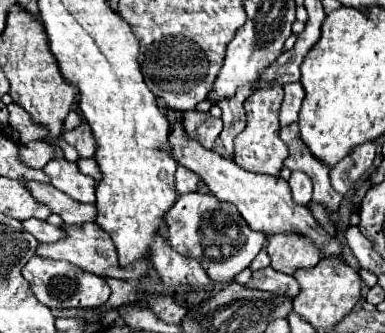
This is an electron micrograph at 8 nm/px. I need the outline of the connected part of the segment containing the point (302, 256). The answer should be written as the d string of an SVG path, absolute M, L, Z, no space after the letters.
M270 237L266 251L272 259L270 267L288 275L298 269L312 269L312 265L318 265L320 261L320 253L316 253L316 247L312 247L310 241L304 241L304 237Z

